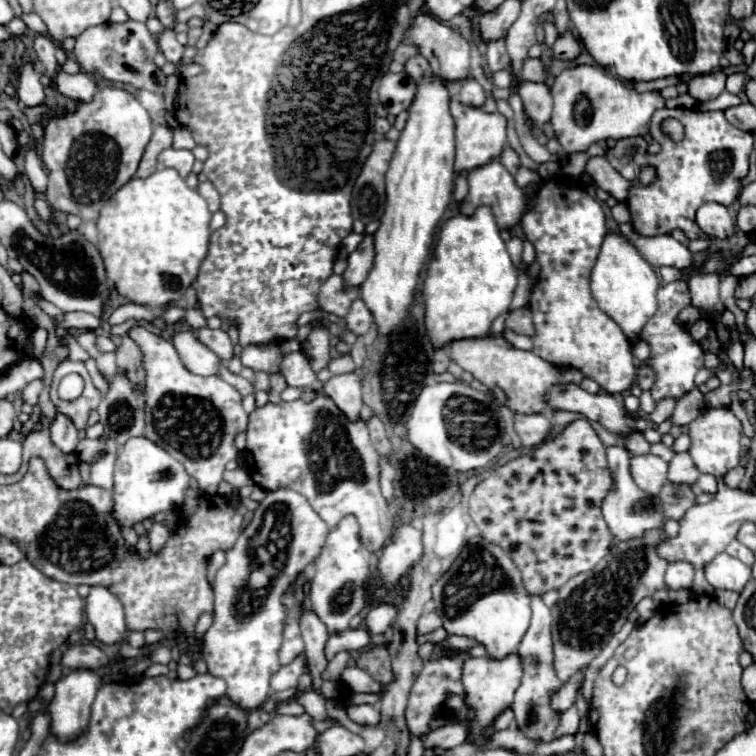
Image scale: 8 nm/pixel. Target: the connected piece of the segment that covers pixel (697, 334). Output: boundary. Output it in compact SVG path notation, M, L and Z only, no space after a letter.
M706 319L698 320L688 328L688 332L696 342L700 342L708 333L710 324Z

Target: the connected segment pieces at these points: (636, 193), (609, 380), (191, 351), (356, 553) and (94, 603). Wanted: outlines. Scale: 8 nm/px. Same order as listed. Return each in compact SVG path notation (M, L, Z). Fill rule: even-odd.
M662 108L656 110L650 120L650 134L662 146L658 154L648 154L648 144L644 140L620 140L618 146L608 152L610 162L616 170L628 178L636 180L642 168L652 166L656 170L656 180L648 186L634 186L628 196L628 208L632 216L632 226L644 236L668 234L674 228L682 228L688 238L700 238L702 232L696 224L696 210L704 202L718 202L730 206L742 186L742 180L748 176L748 158L754 150L754 138L750 132L744 132L730 124L724 112L696 112L686 108ZM666 118L678 118L684 126L684 138L674 142L662 130ZM636 148L636 154L630 160L624 160L626 150Z
M544 180L540 184L540 190L530 192L526 188L526 196L528 196L528 204L532 206L524 216L522 216L522 230L526 234L526 238L534 244L536 248L536 260L540 256L540 276L538 282L532 290L532 298L530 298L530 308L532 308L532 318L536 324L536 334L532 336L534 342L534 352L556 364L556 366L572 366L578 368L586 378L598 382L606 392L610 394L620 394L624 390L628 390L634 382L636 376L636 368L632 364L632 342L628 340L628 336L624 336L622 328L606 314L598 308L596 300L590 294L590 272L592 266L598 258L600 252L600 244L606 236L606 224L604 224L604 210L600 206L600 202L590 196L584 188L576 186L576 184L568 184L564 190L564 184L558 180Z
M180 330L172 334L172 344L184 362L184 366L200 376L212 376L218 374L220 358L208 350L208 346L200 344L200 340L190 330Z
M344 516L344 520L330 530L324 548L316 558L316 574L310 586L310 608L328 626L330 634L346 630L352 616L364 608L362 582L368 570L368 552L360 544L360 526L354 516Z
M92 586L86 598L86 618L96 628L96 638L104 644L118 644L126 638L124 606L104 586Z

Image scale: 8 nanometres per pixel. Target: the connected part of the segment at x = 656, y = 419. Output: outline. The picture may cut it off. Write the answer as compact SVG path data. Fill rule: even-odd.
M662 400L652 414L642 414L642 412L632 412L632 414L630 414L630 412L628 412L628 416L632 416L632 418L644 416L644 420L650 420L650 422L654 422L654 424L660 424L662 420L666 420L666 418L672 414L674 406L676 406L674 400Z

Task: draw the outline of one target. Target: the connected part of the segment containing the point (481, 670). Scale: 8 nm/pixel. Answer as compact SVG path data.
M510 654L504 660L492 660L488 656L484 658L468 658L464 662L464 670L462 670L462 684L466 688L466 704L476 710L476 716L472 720L472 732L468 736L468 742L472 744L482 744L486 738L484 734L488 732L490 722L512 704L514 700L514 692L520 686L520 676L524 674L524 666L522 666L522 658L518 654Z

